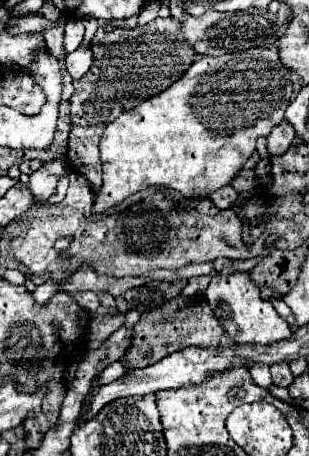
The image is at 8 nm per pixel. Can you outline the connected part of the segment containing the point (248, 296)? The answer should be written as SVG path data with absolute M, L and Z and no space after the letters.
M236 271L230 275L214 275L208 289L204 291L204 297L208 305L212 307L212 313L220 321L220 325L228 331L230 339L234 343L258 343L268 345L282 339L288 339L292 335L290 325L276 313L270 301L264 301L260 297L260 287L250 279L250 275L244 271Z

